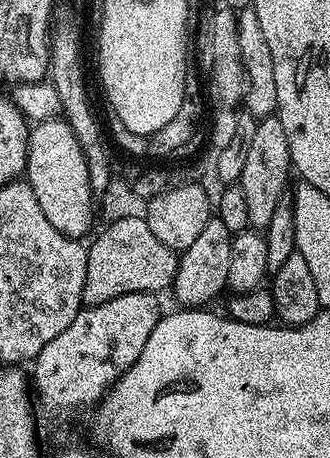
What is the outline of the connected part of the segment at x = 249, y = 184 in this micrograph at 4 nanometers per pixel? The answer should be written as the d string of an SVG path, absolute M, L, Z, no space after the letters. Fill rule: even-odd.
M277 115L263 116L256 121L251 142L247 144L247 156L244 159L243 174L239 186L243 190L243 199L247 201L247 218L254 229L263 230L275 214L279 198L286 193L285 183L291 177L287 134L283 131L283 122Z

